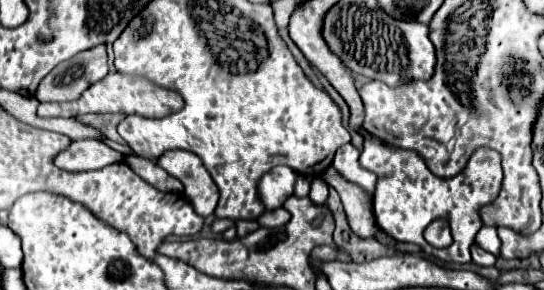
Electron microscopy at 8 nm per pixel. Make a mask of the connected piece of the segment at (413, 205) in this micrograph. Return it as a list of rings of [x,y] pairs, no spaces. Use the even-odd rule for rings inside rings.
[[[365,135],[363,149],[359,162],[363,169],[369,169],[377,175],[377,189],[373,193],[373,213],[377,219],[377,225],[389,233],[393,239],[403,243],[415,243],[421,247],[425,255],[433,255],[445,263],[469,263],[469,247],[475,241],[477,231],[481,229],[481,207],[493,203],[501,189],[501,155],[497,151],[479,147],[473,151],[471,159],[467,161],[465,169],[451,177],[441,179],[433,175],[425,161],[415,151],[405,151],[399,147],[393,147],[373,135]],[[445,219],[451,227],[453,243],[445,249],[431,247],[423,239],[425,227],[435,221]]]

